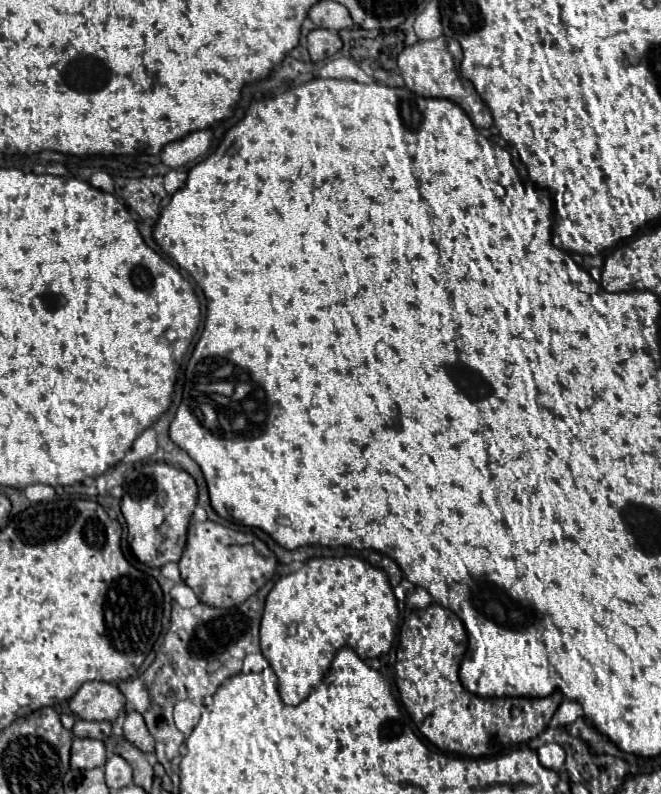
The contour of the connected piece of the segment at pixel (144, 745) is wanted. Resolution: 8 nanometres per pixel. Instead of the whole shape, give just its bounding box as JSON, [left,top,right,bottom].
[123,712,155,754]

